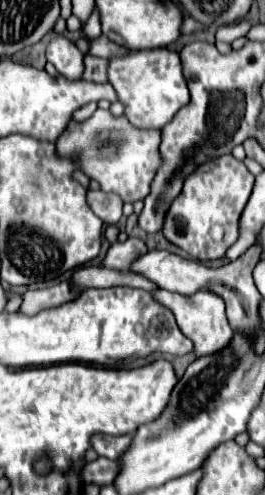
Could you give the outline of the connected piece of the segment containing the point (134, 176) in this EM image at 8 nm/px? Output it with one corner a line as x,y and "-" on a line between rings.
97,110
85,122
71,122
57,140
57,152
81,154
83,172
101,184
103,192
115,192
123,202
143,200
149,194
149,184
157,172
159,130
141,132
133,128
123,116
113,118
109,110

